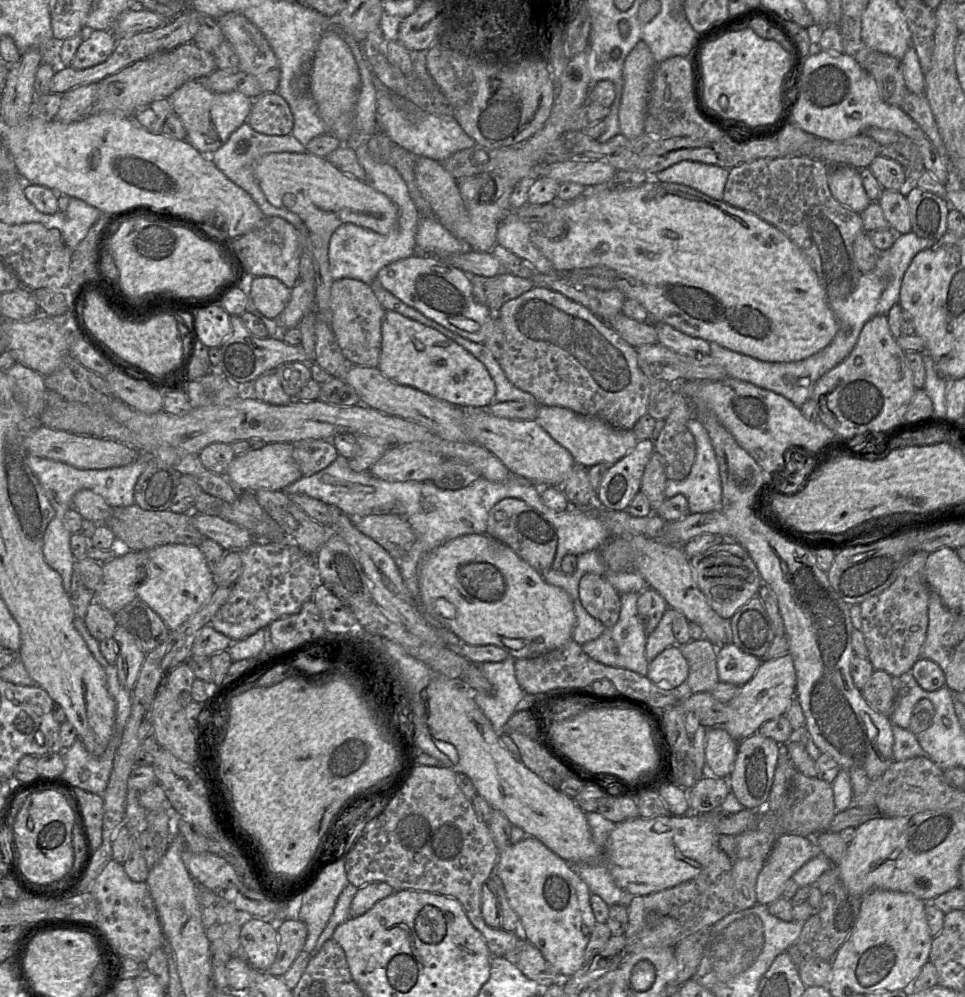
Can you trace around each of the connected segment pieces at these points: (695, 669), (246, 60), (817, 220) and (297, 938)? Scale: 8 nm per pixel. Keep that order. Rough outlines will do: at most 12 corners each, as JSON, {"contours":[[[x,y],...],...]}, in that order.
{"contours":[[[706,639],[678,646],[689,667],[686,688],[719,681],[717,648]],[[237,12],[217,23],[263,93],[277,92],[280,66],[263,33]],[[808,156],[732,167],[723,201],[781,229],[828,300],[863,272],[860,213]],[[277,923],[278,952],[264,972],[282,977],[303,951],[307,926]]]}

